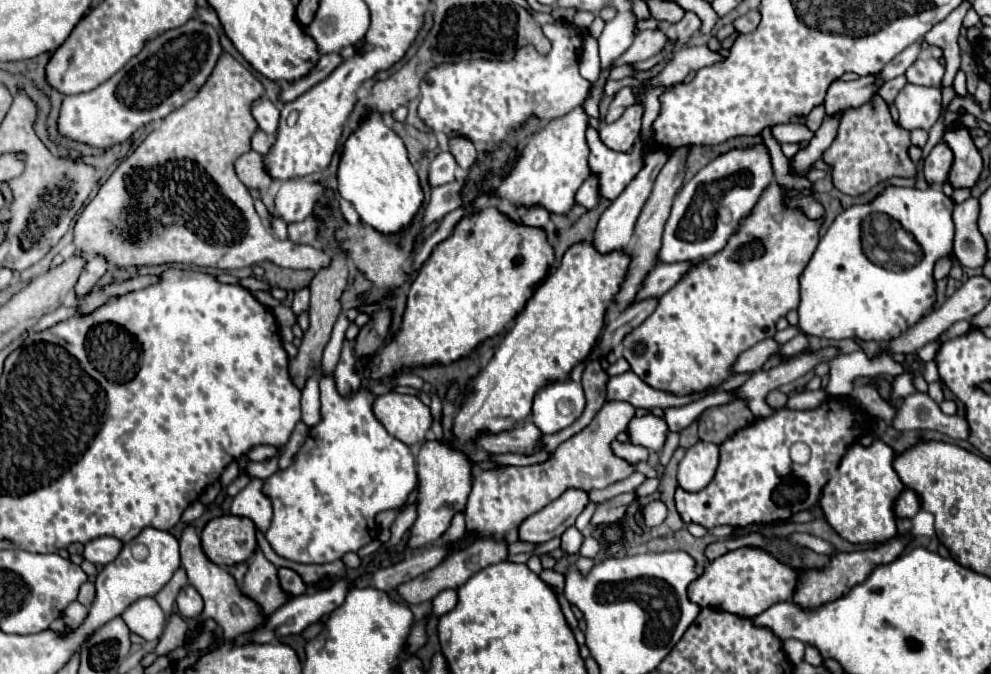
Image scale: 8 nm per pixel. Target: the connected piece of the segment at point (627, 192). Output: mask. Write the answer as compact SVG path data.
M649 143L649 147L645 147L643 167L631 179L631 183L623 189L623 193L615 201L611 201L611 205L603 211L603 215L599 219L599 225L597 225L597 231L595 231L595 237L593 237L593 245L599 253L609 253L613 249L625 249L629 245L635 221L639 217L639 211L645 205L645 201L647 201L647 197L653 189L653 181L655 181L657 173L661 171L661 167L665 165L667 157L669 157L669 151L665 151L665 147L653 147L653 143Z

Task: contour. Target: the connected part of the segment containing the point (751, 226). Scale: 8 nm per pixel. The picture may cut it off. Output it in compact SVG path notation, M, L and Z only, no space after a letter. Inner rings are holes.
M773 181L753 207L753 211L741 219L737 231L729 237L727 245L689 269L689 275L659 297L657 309L645 323L635 327L623 339L623 357L631 365L631 371L639 375L649 387L673 393L673 395L693 395L717 389L723 381L731 379L733 363L741 351L753 347L755 343L775 335L775 323L787 315L787 311L799 307L799 275L809 263L817 243L819 229L825 217L809 219L801 209L791 209L785 205L787 191L777 181ZM637 343L645 343L643 355L633 355L631 349Z

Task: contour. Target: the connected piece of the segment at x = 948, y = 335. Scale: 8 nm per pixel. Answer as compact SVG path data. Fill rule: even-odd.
M957 321L957 323L953 323L953 325L939 337L939 343L949 341L949 339L955 339L955 337L959 337L959 335L965 335L969 329L971 329L971 323L969 323L969 321Z

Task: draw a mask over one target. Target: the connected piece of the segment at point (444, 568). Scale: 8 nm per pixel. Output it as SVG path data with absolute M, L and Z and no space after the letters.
M477 539L473 541L471 545L467 545L465 549L459 549L457 553L449 555L445 559L445 563L437 565L433 571L427 571L425 575L419 575L407 583L401 583L395 591L399 593L399 597L405 601L405 603L423 603L423 601L431 601L439 591L443 589L459 589L471 575L479 573L481 569L489 567L489 565L495 565L499 561L503 561L507 557L507 543L499 543L499 541L493 541L493 539Z

